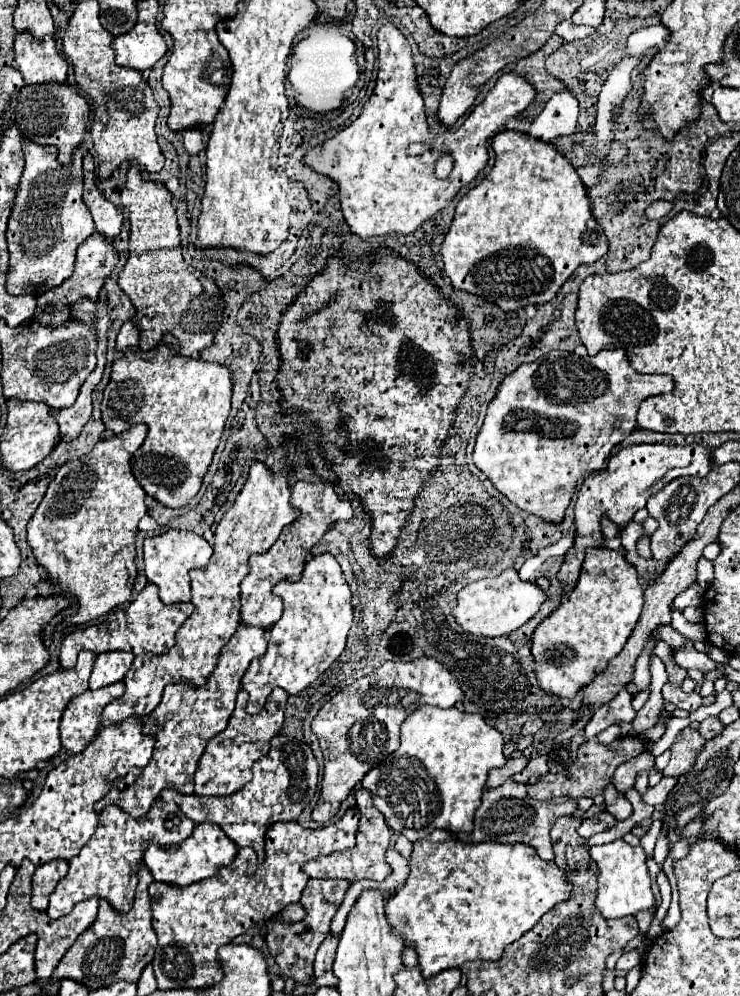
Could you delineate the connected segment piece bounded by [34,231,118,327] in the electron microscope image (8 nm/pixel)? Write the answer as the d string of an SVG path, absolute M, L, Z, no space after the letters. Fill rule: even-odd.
M94 231L80 247L78 247L78 255L76 255L76 267L74 267L74 273L64 281L60 283L58 287L52 287L48 289L46 293L42 293L38 297L38 307L36 307L36 319L42 323L42 325L48 325L48 327L58 327L58 325L64 325L70 317L70 307L82 297L82 295L88 295L90 299L98 299L98 291L102 289L104 285L104 279L110 275L110 271L114 269L114 265L118 263L118 251L112 247L112 241L102 237L98 231Z

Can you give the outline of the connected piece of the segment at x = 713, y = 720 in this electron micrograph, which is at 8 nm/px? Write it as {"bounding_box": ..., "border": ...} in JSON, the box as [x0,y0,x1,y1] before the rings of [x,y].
{"bounding_box":[700,717,720,741],"border":[[[710,717],[710,719],[706,719],[706,721],[702,721],[700,723],[700,735],[708,741],[708,739],[712,739],[714,735],[718,735],[720,733],[720,719],[718,717]]]}

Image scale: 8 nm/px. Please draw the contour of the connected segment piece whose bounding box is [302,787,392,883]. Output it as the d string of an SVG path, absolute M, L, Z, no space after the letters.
M358 787L354 791L354 795L356 795L356 807L360 811L360 829L356 833L356 847L352 851L338 851L338 853L330 853L328 857L310 859L302 867L310 877L316 877L316 879L346 879L346 881L354 883L358 879L384 881L392 873L392 869L384 861L384 853L386 853L388 841L390 841L390 827L386 825L382 813L374 807L370 791L366 791L364 787Z

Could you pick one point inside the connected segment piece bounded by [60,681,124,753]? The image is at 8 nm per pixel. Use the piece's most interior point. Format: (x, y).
(79, 726)

